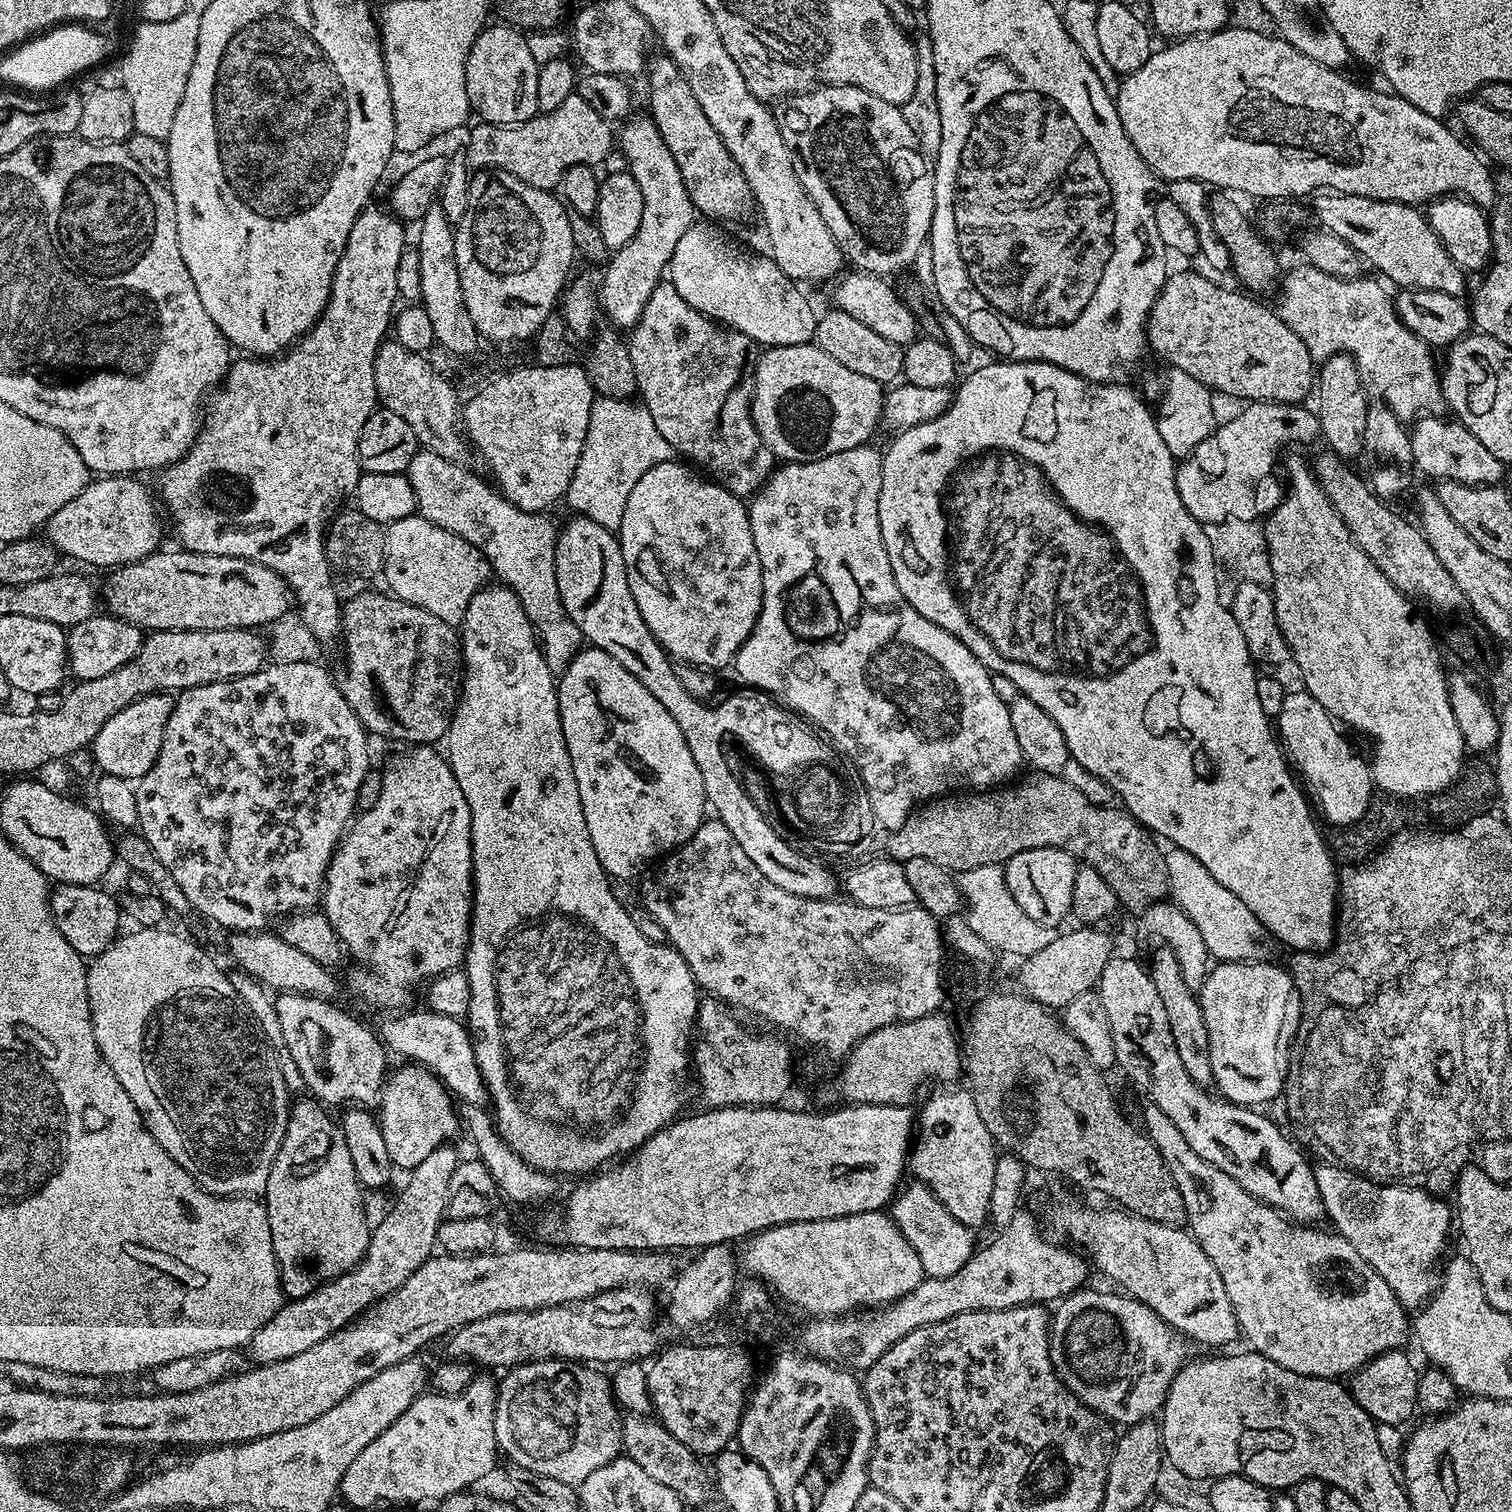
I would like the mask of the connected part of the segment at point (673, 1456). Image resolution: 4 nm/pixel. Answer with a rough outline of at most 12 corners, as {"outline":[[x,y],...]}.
{"outline":[[629,1411],[625,1455],[685,1505],[714,1496],[703,1459],[660,1421]]}

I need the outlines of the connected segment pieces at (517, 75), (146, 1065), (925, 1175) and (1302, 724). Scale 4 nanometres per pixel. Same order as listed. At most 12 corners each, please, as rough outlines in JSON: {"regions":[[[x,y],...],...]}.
{"regions":[[[489,23],[466,58],[471,111],[485,124],[538,112],[528,36]],[[198,945],[88,964],[98,1048],[213,1196],[262,1194],[290,1093]],[[971,1091],[918,1112],[910,1172],[967,1228],[990,1220],[998,1145]],[[1289,691],[1278,736],[1318,812],[1359,825],[1369,761],[1309,692]]]}

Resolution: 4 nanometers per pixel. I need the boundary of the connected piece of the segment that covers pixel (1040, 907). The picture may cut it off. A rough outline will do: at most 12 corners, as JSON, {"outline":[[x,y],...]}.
{"outline":[[1035,848],[1003,865],[1006,886],[1034,921],[1069,919],[1077,860]]}

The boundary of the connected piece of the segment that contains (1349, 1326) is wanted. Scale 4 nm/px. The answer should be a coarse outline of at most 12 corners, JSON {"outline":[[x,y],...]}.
{"outline":[[1142,1128],[1251,1351],[1351,1377],[1409,1313],[1335,1230]]}

